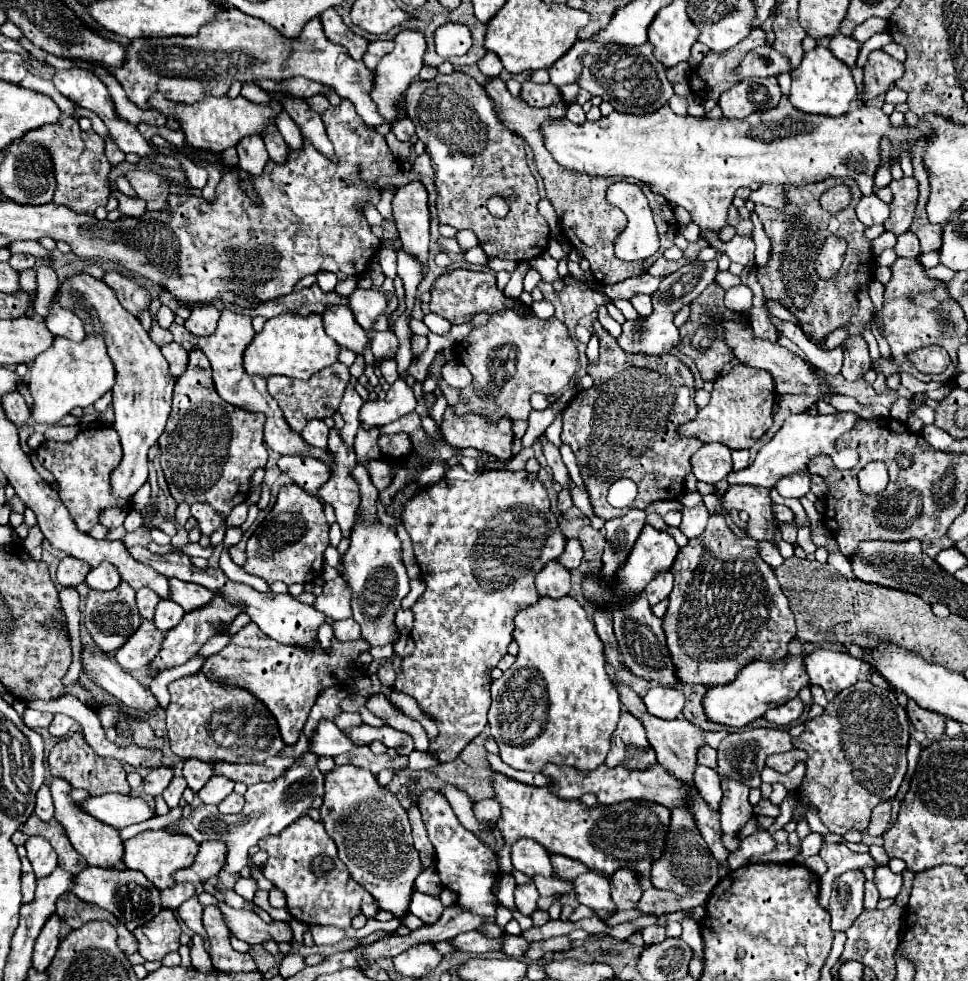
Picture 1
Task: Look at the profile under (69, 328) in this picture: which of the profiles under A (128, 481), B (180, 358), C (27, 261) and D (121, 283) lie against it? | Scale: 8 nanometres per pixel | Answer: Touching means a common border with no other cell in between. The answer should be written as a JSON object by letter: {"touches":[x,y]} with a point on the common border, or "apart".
{"A":{"touches":[71,310]},"B":"apart","C":"apart","D":"apart"}

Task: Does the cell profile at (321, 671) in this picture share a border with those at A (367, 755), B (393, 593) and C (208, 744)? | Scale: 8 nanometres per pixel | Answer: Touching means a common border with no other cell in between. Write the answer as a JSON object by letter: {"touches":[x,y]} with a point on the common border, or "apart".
{"A":"apart","B":{"touches":[365,641]},"C":{"touches":[254,698]}}

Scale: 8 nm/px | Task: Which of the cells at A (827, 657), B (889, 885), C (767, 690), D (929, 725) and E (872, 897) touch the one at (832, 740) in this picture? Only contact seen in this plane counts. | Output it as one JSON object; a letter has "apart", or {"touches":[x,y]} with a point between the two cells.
{"A":{"touches":[843,690]},"B":"apart","C":"apart","D":{"touches":[907,717]},"E":"apart"}

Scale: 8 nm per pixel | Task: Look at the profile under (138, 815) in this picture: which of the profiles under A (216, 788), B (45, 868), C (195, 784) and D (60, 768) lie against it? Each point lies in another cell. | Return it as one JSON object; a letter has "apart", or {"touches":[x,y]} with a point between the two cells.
{"A":"apart","B":"apart","C":"apart","D":{"touches":[110,792]}}

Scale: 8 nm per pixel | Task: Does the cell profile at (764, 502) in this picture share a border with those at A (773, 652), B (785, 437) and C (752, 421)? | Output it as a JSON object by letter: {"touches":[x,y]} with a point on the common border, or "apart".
{"A":{"touches":[754,538]},"B":{"touches":[749,485]},"C":"apart"}

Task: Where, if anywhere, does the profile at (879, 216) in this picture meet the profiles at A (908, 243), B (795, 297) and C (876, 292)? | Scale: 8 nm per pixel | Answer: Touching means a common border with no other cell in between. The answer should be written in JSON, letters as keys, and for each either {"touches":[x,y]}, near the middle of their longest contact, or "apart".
{"A":"apart","B":{"touches":[858,217]},"C":"apart"}

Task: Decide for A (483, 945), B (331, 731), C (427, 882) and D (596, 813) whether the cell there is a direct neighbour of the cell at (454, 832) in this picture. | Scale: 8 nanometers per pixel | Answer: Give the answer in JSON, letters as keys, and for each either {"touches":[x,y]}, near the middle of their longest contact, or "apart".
{"A":{"touches":[487,937]},"B":"apart","C":{"touches":[438,877]},"D":{"touches":[498,863]}}

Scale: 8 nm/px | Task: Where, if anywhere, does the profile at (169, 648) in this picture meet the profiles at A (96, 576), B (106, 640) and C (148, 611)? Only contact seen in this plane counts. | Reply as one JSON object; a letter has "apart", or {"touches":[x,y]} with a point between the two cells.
{"A":"apart","B":"apart","C":"apart"}

